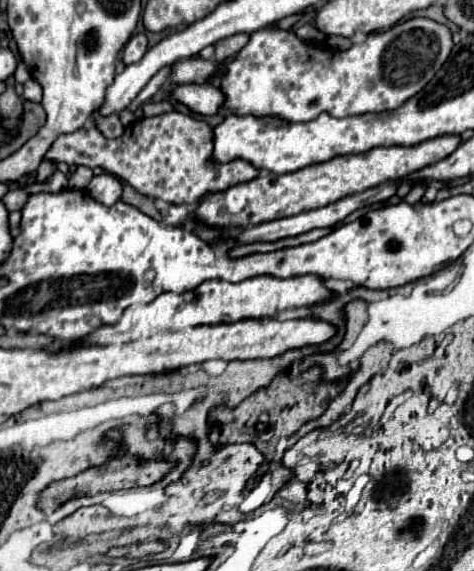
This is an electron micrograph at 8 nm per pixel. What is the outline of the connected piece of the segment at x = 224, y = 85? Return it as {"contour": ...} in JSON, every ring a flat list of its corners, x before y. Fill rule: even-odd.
{"contour":[[411,18,407,22,399,22,395,24,393,28,385,30,385,32,375,32,375,34,369,34,365,42,361,44,353,44,349,50,345,52,329,52,325,48,319,48,319,46,313,46,309,42,303,42,299,40,293,32,287,32,287,30,273,30,273,28,263,28,263,30,257,30,251,34,249,42,239,50,239,54,227,64,227,74,221,78,221,90,225,92,227,100,225,100,225,108,229,110,235,110,237,114,255,114,255,116,281,116,283,120,287,122,307,122,307,120,313,120,317,118,321,112,329,112,331,116,335,118,345,118,345,116,353,116,353,114,365,114,365,112,383,112,383,110,393,110,393,108,399,108,405,100,409,100,411,96,415,96,433,76,435,72,445,64,449,52,451,52,451,32,447,26,443,24,437,24,429,18],[369,82,375,82,373,88,369,88]]}

